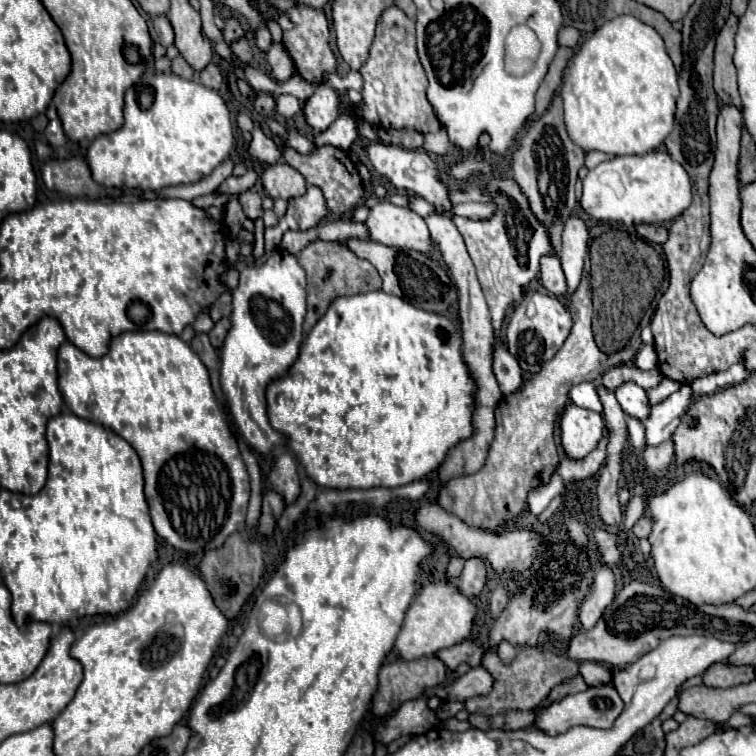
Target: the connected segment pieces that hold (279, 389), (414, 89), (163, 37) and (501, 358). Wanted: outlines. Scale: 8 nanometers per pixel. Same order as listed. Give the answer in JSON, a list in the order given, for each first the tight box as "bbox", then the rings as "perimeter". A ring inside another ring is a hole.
[{"bbox":[267,290,475,490],"perimeter":[[[373,290],[355,296],[335,298],[327,312],[319,318],[319,322],[311,328],[307,340],[301,344],[299,356],[293,366],[287,370],[285,376],[273,380],[267,386],[267,414],[271,426],[287,438],[289,448],[297,454],[301,466],[305,468],[307,476],[325,488],[335,490],[355,490],[355,488],[395,488],[409,484],[413,480],[427,478],[433,470],[439,468],[447,450],[455,446],[455,442],[471,436],[471,402],[475,394],[475,382],[469,376],[469,370],[461,358],[461,332],[455,328],[451,320],[445,316],[421,310],[405,302],[403,298],[385,294],[383,290]]]},{"bbox":[315,6,441,152],"perimeter":[[[389,6],[381,14],[369,56],[365,64],[359,68],[359,74],[363,78],[363,102],[351,104],[345,110],[341,110],[339,118],[325,132],[315,136],[317,146],[329,144],[347,152],[349,146],[359,138],[357,120],[365,120],[371,126],[381,128],[413,128],[421,134],[435,132],[441,128],[425,96],[427,76],[415,50],[415,22],[409,20],[401,8]]]},{"bbox":[153,16,173,46],"perimeter":[[[157,16],[153,20],[153,26],[155,26],[155,32],[159,36],[159,42],[163,46],[171,46],[173,44],[173,26],[171,26],[171,22],[165,16]]]},{"bbox":[493,342,521,396],"perimeter":[[[501,342],[493,354],[493,374],[503,392],[503,396],[515,392],[521,386],[521,368],[519,362],[509,354],[507,346]]]}]

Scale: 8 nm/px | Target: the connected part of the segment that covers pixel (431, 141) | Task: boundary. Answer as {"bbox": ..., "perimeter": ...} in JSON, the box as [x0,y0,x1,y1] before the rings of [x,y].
{"bbox":[423,128,457,156],"perimeter":[[[441,128],[439,132],[435,134],[425,134],[425,142],[423,142],[423,148],[431,154],[437,154],[437,156],[443,156],[443,154],[451,154],[451,152],[457,152],[457,148],[447,140],[447,132]]]}

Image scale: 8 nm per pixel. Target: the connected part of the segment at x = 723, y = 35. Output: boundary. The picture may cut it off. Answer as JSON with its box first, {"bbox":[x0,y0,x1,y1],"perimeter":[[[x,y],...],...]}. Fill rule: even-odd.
{"bbox":[715,16,743,110],"perimeter":[[[729,16],[723,30],[717,36],[715,46],[715,92],[723,104],[737,106],[743,110],[737,92],[737,74],[733,66],[733,52],[735,52],[735,30],[737,30],[737,16]]]}

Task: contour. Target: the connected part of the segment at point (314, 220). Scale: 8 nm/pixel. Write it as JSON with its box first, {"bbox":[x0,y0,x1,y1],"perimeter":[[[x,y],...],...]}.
{"bbox":[283,186,327,230],"perimeter":[[[307,186],[307,192],[289,202],[283,224],[289,230],[309,230],[327,216],[327,202],[317,186]]]}

